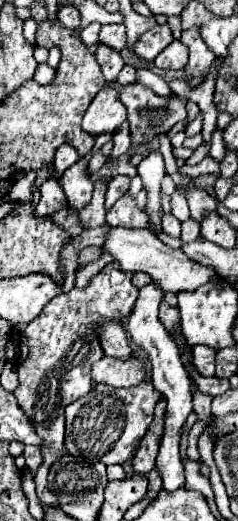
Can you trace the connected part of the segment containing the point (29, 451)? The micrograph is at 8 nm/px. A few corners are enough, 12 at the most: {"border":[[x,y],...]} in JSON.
{"border":[[24,446],[26,468],[34,474],[42,464],[40,448]]}

